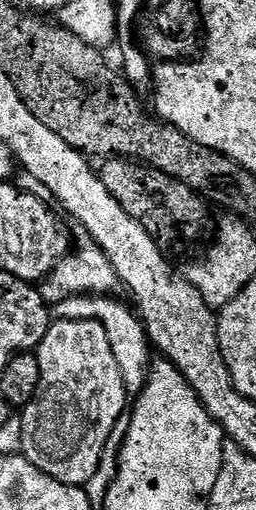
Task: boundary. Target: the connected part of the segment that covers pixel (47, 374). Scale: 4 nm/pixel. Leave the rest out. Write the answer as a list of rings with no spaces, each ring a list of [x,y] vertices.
[[[88,316],[83,319],[60,318],[52,321],[37,353],[41,364],[41,384],[37,384],[37,390],[43,390],[45,384],[61,384],[65,390],[67,420],[53,426],[51,440],[49,436],[41,440],[41,436],[37,436],[37,412],[21,412],[21,444],[24,446],[27,440],[27,422],[33,422],[33,444],[27,459],[61,484],[86,487],[93,472],[97,472],[103,463],[103,449],[106,448],[119,417],[122,414],[124,417],[129,406],[129,391],[123,382],[121,368],[117,368],[113,348],[109,348],[109,336],[105,336],[103,322]]]

